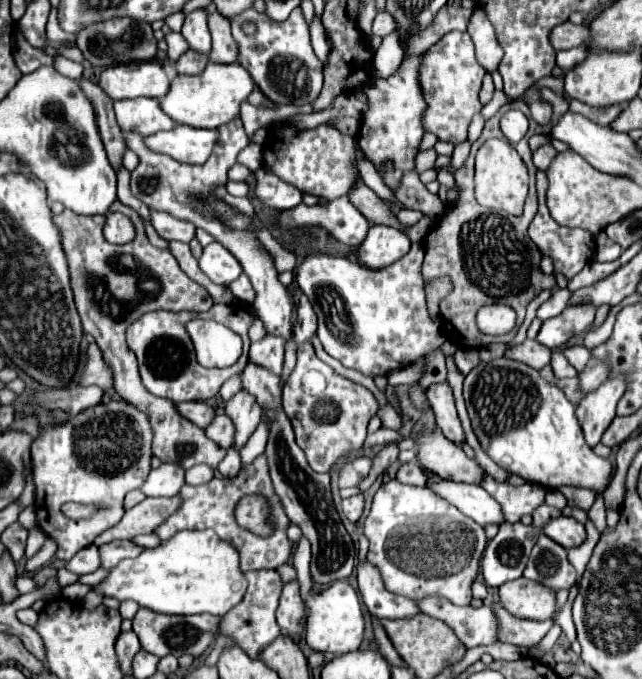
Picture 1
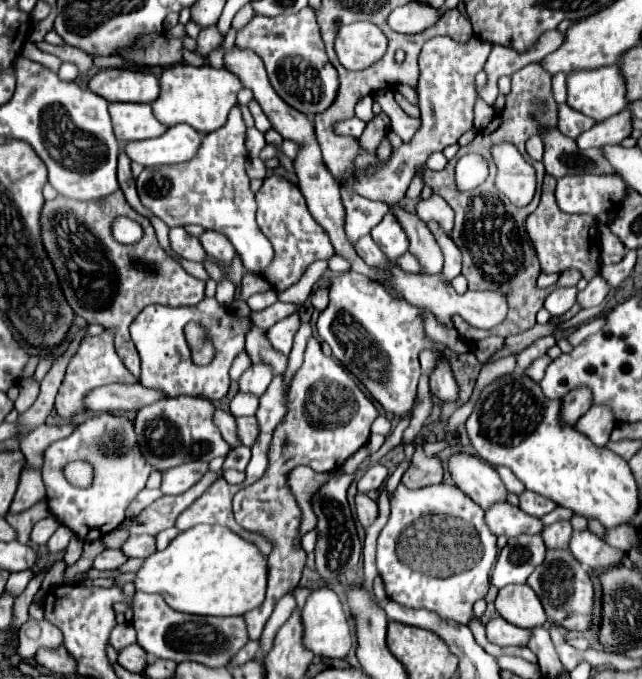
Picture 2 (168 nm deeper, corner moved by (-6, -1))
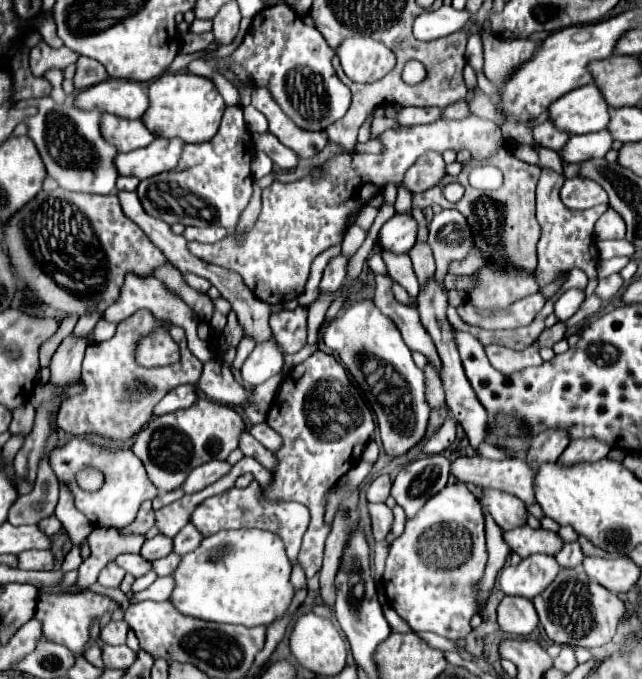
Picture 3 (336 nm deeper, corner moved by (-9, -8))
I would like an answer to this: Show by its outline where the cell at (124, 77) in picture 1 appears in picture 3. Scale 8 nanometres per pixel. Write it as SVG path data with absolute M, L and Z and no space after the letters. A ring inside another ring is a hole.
M109 78L101 84L81 90L73 104L83 110L101 110L123 118L141 118L149 106L145 88L139 82Z

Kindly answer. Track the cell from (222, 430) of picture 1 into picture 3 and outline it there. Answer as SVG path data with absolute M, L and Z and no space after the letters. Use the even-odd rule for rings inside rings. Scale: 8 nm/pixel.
M265 422L251 426L251 428L249 428L249 434L251 434L255 440L259 440L265 448L269 448L269 450L273 450L273 452L279 450L279 446L281 446L279 434L275 434L275 430L271 430L271 426L267 426Z

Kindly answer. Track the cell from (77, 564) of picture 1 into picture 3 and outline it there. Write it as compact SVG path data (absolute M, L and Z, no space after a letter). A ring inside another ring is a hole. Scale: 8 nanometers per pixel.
M121 554L117 556L117 564L125 568L133 578L145 576L151 570L151 562L145 560L141 554Z

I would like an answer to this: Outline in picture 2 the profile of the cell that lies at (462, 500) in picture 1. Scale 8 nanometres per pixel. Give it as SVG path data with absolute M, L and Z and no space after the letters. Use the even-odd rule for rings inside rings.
M494 503L486 509L486 523L492 533L514 537L520 533L540 533L542 523L540 519L524 513L520 507L514 507L510 503Z

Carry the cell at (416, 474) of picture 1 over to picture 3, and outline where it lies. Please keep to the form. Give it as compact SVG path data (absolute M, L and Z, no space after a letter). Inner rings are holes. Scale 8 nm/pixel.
M441 454L425 456L401 468L397 474L391 496L405 510L407 518L413 518L425 502L447 486L449 460Z

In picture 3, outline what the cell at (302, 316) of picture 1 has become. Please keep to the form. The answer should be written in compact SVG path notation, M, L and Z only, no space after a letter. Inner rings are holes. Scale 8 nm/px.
M339 252L339 256L331 258L329 264L323 270L323 278L321 278L321 288L323 290L337 290L343 280L347 278L347 264L349 264L349 256L345 256L343 252Z

